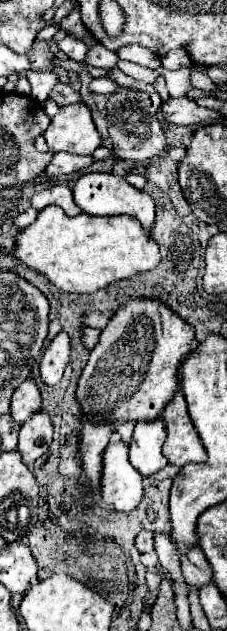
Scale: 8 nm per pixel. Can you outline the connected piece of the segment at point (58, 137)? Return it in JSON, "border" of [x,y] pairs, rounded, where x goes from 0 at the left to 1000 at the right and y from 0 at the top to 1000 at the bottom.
{"border":[[[370,162],[273,168],[203,203],[194,219],[229,241],[414,244],[414,238],[449,231],[449,216],[432,212],[405,177]]]}

